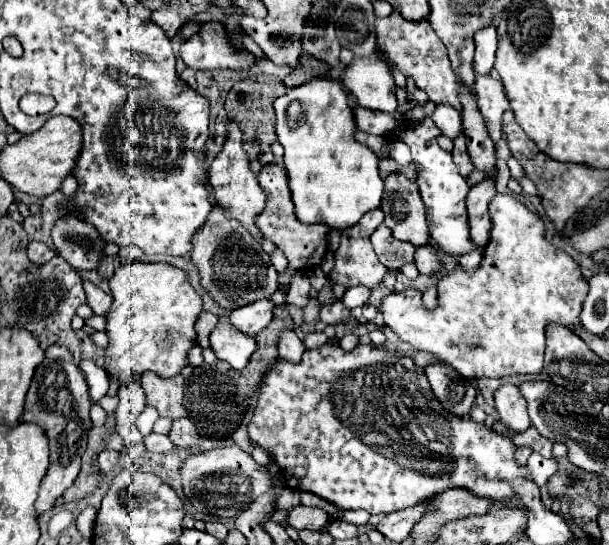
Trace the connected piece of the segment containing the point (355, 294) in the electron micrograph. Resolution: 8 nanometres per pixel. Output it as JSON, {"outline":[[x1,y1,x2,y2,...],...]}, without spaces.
{"outline":[[353,286,353,288,349,288,349,290,345,292,345,296,343,296,341,302,343,302,349,310,353,310,353,308,357,308,357,306,363,306,363,304,369,300,369,296,371,296,371,290,369,290,369,288]]}

